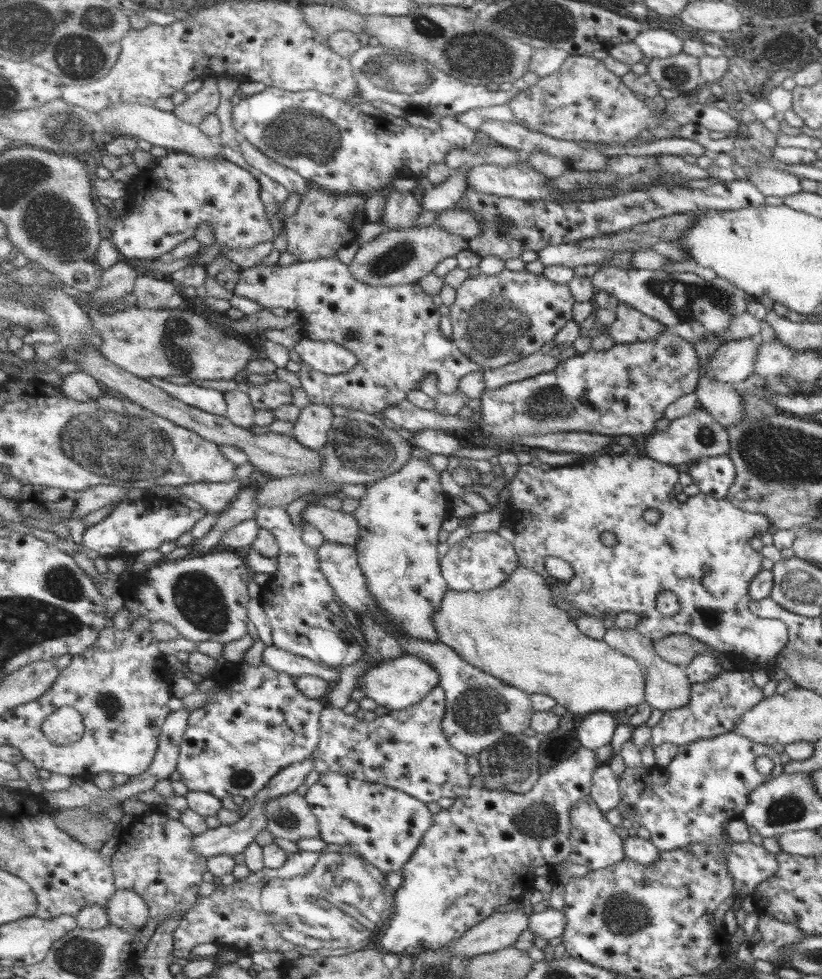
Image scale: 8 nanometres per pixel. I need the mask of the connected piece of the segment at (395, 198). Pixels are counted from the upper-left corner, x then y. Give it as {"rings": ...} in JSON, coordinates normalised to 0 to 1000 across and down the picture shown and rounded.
{"rings":[[[479,195],[472,204],[467,230],[476,235],[499,235],[506,232],[516,212],[501,196]]]}

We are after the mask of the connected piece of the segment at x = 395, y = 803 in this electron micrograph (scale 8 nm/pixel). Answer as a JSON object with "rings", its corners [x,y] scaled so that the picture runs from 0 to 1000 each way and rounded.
{"rings":[[[403,785],[391,791],[388,798],[376,805],[372,815],[389,837],[392,851],[388,856],[391,858],[400,862],[427,865],[438,876],[455,883],[462,889],[467,889],[468,893],[490,891],[505,871],[510,869],[519,850],[529,841],[529,831],[523,829],[519,819],[501,813],[500,810],[487,809],[485,806],[467,803],[467,801],[436,797],[405,789]]]}

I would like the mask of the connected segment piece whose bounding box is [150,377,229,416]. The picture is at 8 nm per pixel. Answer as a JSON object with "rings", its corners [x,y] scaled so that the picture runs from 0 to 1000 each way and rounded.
{"rings":[[[186,385],[182,389],[234,415],[268,425],[276,425],[279,422],[275,401],[268,400],[266,397],[248,396],[236,391],[209,390],[191,385]]]}

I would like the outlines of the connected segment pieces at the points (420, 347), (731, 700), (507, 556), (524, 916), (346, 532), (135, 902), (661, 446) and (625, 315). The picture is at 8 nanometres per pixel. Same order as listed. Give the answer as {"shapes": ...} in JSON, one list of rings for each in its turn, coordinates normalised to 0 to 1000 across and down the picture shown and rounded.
{"shapes":[[[[389,265],[364,268],[354,272],[336,270],[313,271],[309,274],[294,275],[292,286],[285,298],[320,312],[321,315],[344,315],[361,318],[370,322],[375,329],[373,342],[386,348],[406,348],[433,361],[437,372],[427,380],[410,384],[394,383],[375,372],[366,371],[364,380],[366,392],[382,413],[417,415],[432,420],[450,423],[466,423],[477,415],[488,414],[498,407],[499,399],[511,397],[521,383],[533,387],[535,400],[550,402],[557,399],[561,389],[579,380],[590,379],[586,372],[580,372],[558,354],[550,345],[543,345],[535,335],[535,315],[528,304],[516,298],[509,289],[483,292],[451,292],[446,287],[432,284],[427,272],[416,270],[416,266]]],[[[881,685],[869,695],[844,698],[842,714],[831,723],[808,727],[805,736],[794,746],[797,763],[818,758],[828,764],[849,756],[861,756],[891,748],[898,733],[929,714],[927,704],[915,696],[914,685]]],[[[607,542],[578,543],[549,559],[539,570],[539,584],[549,602],[586,605],[613,599],[634,576],[627,555],[611,550]]],[[[645,927],[603,932],[588,943],[573,948],[557,963],[547,967],[552,977],[574,977],[574,979],[599,974],[613,968],[625,967],[637,950],[646,950]]],[[[376,515],[367,523],[369,533],[372,532],[394,543],[398,552],[433,559],[438,552],[438,533],[428,524],[404,519],[394,519],[387,515]]],[[[144,909],[129,927],[136,940],[135,944],[153,948],[156,952],[175,948],[185,937],[178,917],[173,917],[163,909]]],[[[852,416],[842,419],[838,424],[816,430],[811,439],[798,440],[780,448],[783,450],[783,460],[790,467],[796,467],[808,474],[815,474],[826,479],[835,479],[854,467],[878,466],[888,461],[883,437],[871,431],[866,423],[861,423]]],[[[755,311],[751,318],[749,330],[741,333],[735,340],[742,341],[751,351],[773,350],[800,346],[803,340],[808,340],[813,333],[805,331],[798,325]]]]}

